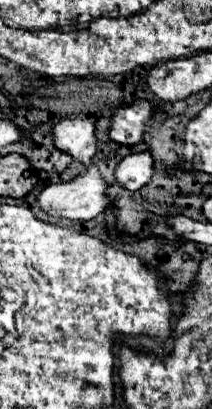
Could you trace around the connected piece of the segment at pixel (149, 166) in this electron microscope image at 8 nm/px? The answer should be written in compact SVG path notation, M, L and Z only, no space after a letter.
M150 151L128 155L116 169L116 179L130 191L140 191L154 175L154 157Z

